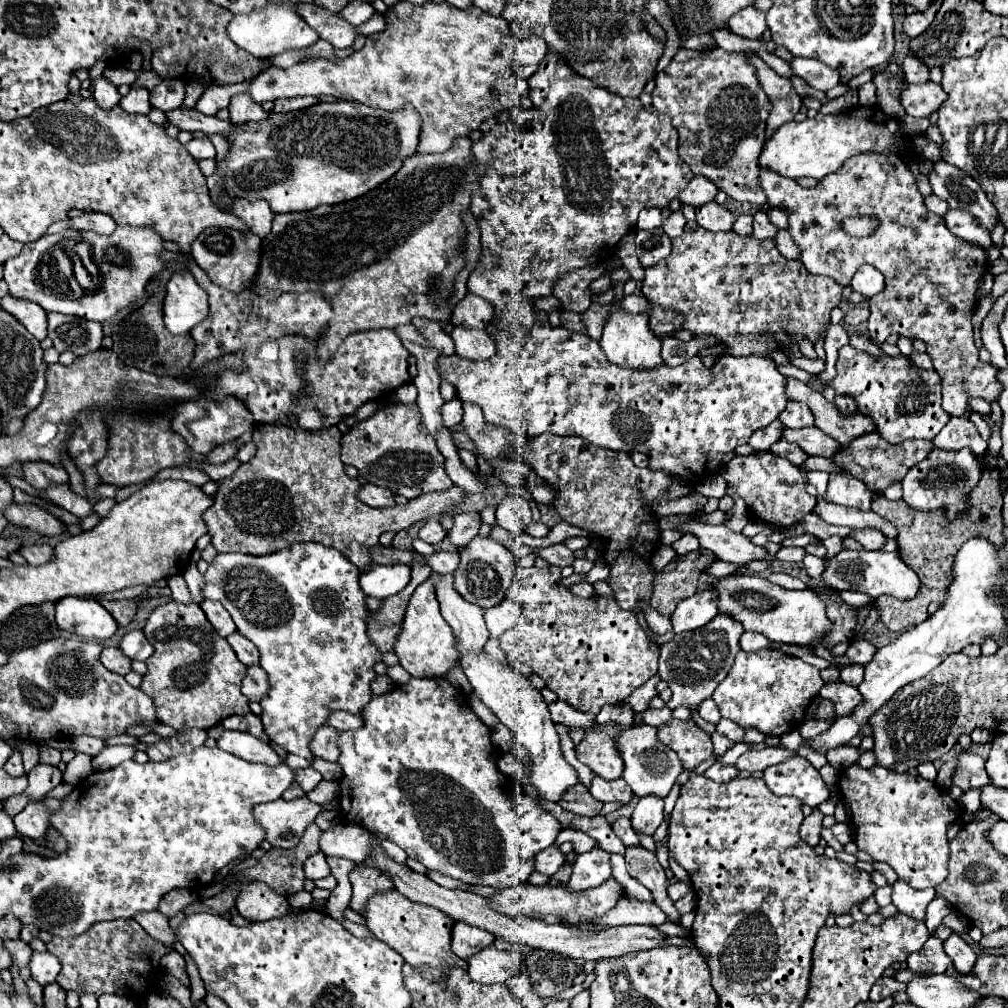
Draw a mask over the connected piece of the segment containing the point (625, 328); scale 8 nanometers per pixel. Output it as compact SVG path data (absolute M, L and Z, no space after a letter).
M617 282L614 288L613 312L609 316L609 322L603 328L601 336L601 350L605 352L607 360L611 364L617 364L621 368L629 370L651 370L663 364L661 358L661 340L653 336L653 332L647 328L647 316L645 314L627 314L619 308L619 302L624 297L624 282Z

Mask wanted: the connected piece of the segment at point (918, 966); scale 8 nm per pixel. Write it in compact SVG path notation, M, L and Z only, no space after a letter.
M931 936L925 946L907 958L907 966L913 972L925 974L947 974L959 976L951 964L951 958L943 950L943 942L937 936Z

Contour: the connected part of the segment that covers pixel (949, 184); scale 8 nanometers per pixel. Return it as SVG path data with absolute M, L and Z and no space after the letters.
M937 160L929 170L929 184L933 188L933 194L943 198L949 208L959 208L975 214L983 228L991 230L995 226L995 206L987 200L981 186L963 170L947 164L945 160Z

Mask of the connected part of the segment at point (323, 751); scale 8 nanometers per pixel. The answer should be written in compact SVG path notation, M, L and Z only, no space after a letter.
M321 726L317 730L317 734L311 740L311 750L315 756L329 760L329 762L337 762L341 750L337 746L337 738L339 738L339 730L331 728L331 726Z

